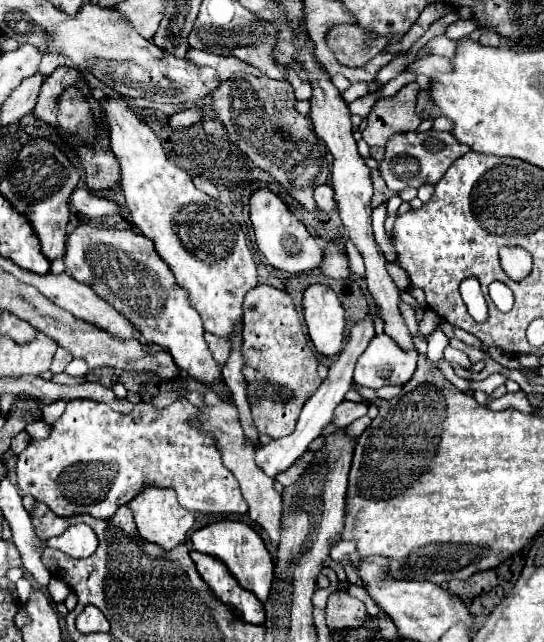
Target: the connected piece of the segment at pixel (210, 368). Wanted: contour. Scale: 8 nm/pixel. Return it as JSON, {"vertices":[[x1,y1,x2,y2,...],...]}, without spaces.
{"vertices":[[81,223,73,229,73,233,67,237,67,249,65,249,65,271,77,279,79,283,89,285,103,301,107,301,111,307,115,307,121,315,125,315,147,341,153,341,161,347,167,347,173,355,179,369,185,369,191,377,201,381,203,385,223,385,221,379,221,365,213,359,209,353,209,347,203,339,203,323,199,313,189,305,187,293,175,283,173,273,163,263,163,259,157,255,153,241,149,241,145,235,135,233,131,229,111,229,111,227,95,227,89,223]]}

